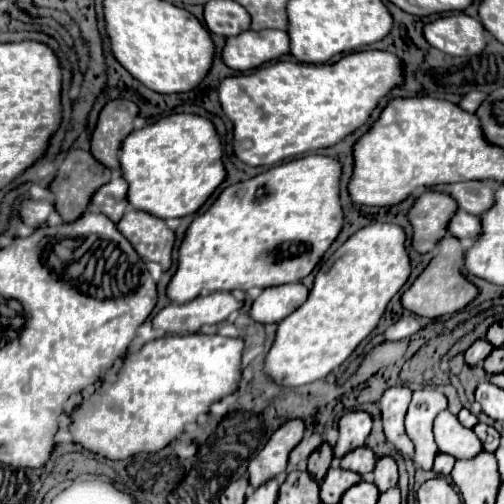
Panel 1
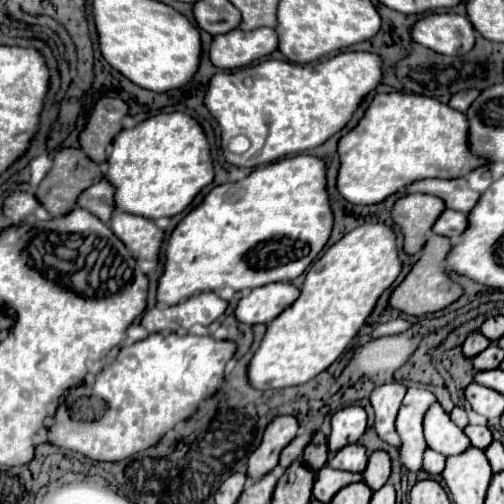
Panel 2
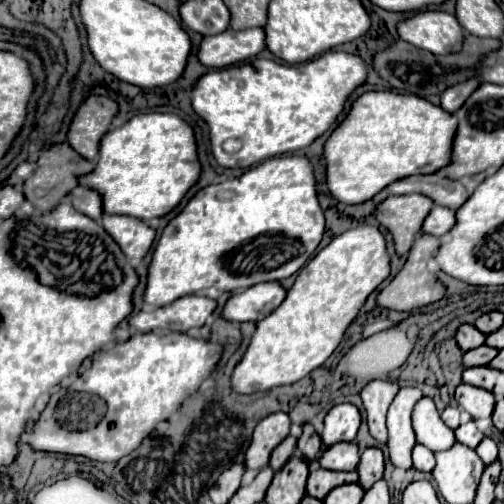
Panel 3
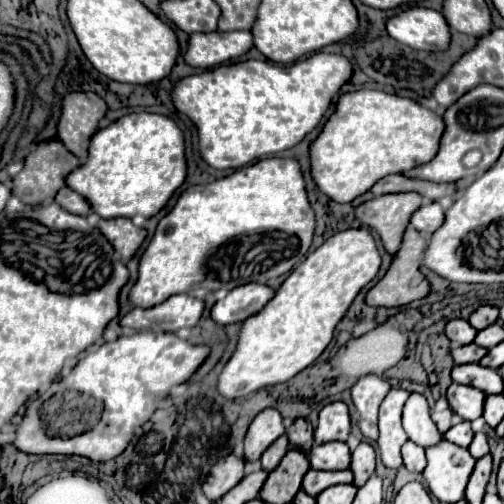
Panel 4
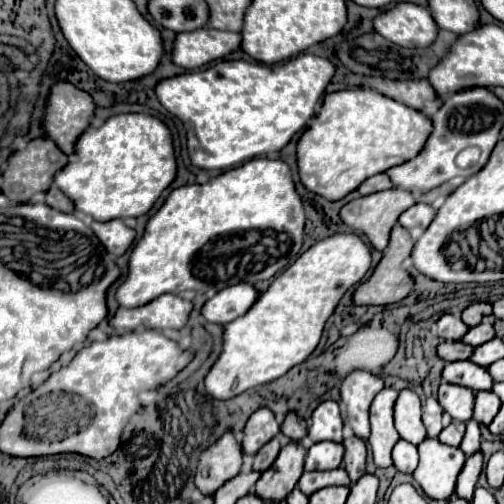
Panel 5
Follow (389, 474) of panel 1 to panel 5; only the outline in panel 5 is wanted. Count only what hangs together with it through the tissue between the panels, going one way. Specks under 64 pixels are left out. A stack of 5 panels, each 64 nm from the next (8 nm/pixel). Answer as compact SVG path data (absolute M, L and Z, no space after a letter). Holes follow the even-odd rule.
M350 436L344 442L344 470L348 472L350 480L356 482L364 474L364 462L366 462L366 444L358 436Z

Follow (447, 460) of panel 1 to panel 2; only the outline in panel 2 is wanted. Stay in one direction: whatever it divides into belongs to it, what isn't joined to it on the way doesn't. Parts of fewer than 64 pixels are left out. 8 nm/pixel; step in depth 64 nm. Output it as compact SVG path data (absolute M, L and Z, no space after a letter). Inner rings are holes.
M426 450L424 452L424 472L438 476L442 472L442 468L444 468L444 456L434 450Z

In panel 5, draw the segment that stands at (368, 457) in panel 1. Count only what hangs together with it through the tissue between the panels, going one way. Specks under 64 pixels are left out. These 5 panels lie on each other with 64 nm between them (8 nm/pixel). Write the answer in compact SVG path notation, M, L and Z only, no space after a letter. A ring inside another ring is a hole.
M316 442L310 446L306 460L304 460L304 470L332 470L342 464L342 454L344 448L342 444L336 442Z

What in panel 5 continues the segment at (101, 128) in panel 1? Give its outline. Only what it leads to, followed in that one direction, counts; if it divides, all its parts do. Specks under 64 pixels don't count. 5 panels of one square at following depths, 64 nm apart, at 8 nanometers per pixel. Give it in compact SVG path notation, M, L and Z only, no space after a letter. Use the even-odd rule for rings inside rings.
M56 82L48 94L42 128L48 138L68 156L74 150L76 138L88 128L88 118L94 114L92 98L70 82Z

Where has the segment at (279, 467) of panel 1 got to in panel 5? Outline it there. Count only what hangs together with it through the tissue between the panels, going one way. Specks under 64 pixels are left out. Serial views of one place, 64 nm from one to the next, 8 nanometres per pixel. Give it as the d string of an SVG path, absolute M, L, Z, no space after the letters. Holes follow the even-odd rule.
M258 408L246 422L242 450L246 454L256 454L278 432L280 424L274 420L274 414L268 408Z

